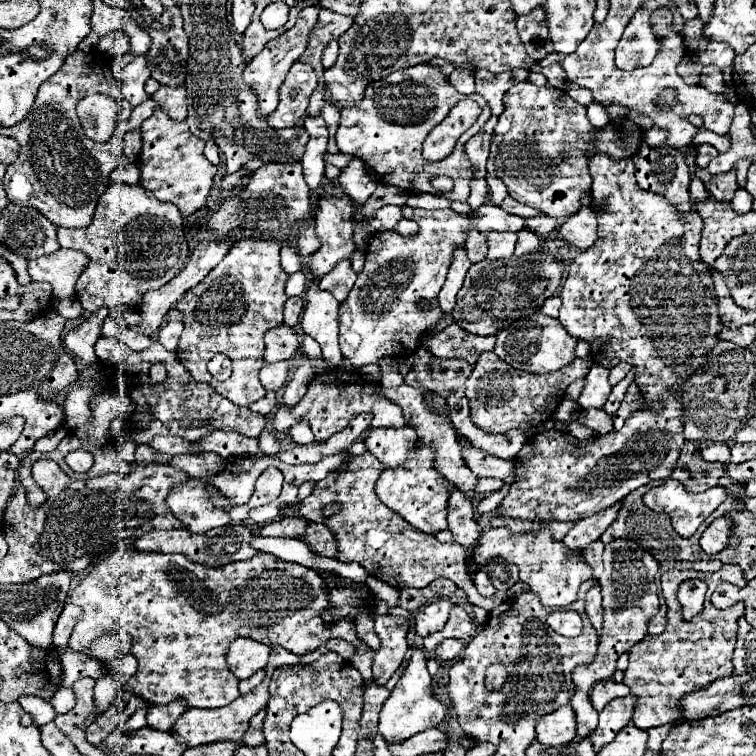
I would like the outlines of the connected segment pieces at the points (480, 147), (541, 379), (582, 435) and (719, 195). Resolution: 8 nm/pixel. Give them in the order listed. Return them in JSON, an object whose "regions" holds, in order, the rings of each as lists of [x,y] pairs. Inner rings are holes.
{"regions":[[[[490,117],[486,125],[464,145],[464,151],[472,163],[474,177],[486,177],[486,161],[488,161],[488,149],[490,149],[490,137],[494,125],[496,125],[496,117]]],[[[486,351],[478,357],[474,363],[474,369],[466,381],[466,397],[470,403],[470,417],[472,423],[486,431],[486,433],[506,433],[510,429],[528,431],[530,427],[538,427],[542,421],[550,419],[556,403],[562,401],[566,387],[586,377],[588,369],[592,367],[592,359],[574,359],[570,365],[548,373],[548,375],[536,375],[536,373],[524,373],[502,361],[494,351]]],[[[572,421],[572,423],[568,425],[568,433],[574,435],[576,439],[590,439],[590,437],[596,437],[596,435],[598,435],[596,431],[592,431],[592,429],[588,429],[588,427],[576,425],[576,421]]],[[[696,169],[696,175],[704,181],[708,193],[716,199],[722,201],[732,201],[734,191],[738,189],[738,181],[736,181],[736,173],[728,171],[722,175],[710,175],[706,169]]]]}

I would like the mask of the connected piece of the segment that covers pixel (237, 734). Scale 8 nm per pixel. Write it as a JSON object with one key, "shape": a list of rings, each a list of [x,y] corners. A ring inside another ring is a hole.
{"shape":[[[266,675],[266,679],[254,687],[250,693],[246,695],[240,695],[236,701],[232,701],[230,705],[226,707],[220,707],[220,709],[188,709],[188,713],[184,713],[172,727],[172,731],[178,735],[178,741],[180,743],[186,743],[188,747],[194,747],[194,745],[202,745],[202,743],[212,743],[212,741],[224,741],[224,739],[232,739],[232,741],[238,741],[242,739],[242,735],[246,733],[248,729],[248,721],[266,707],[268,699],[270,699],[270,693],[268,693],[268,683],[270,683],[270,675]]]}

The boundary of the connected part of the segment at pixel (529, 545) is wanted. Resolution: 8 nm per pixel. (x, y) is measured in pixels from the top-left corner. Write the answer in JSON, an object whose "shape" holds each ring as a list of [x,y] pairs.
{"shape":[[[488,529],[480,535],[478,545],[472,549],[472,561],[478,567],[484,567],[492,557],[502,557],[508,563],[514,563],[520,569],[520,579],[530,585],[530,589],[540,597],[544,607],[562,609],[576,601],[578,587],[592,577],[592,569],[582,561],[580,551],[570,551],[562,541],[552,539],[552,535],[542,529],[538,533],[514,535],[508,529]]]}

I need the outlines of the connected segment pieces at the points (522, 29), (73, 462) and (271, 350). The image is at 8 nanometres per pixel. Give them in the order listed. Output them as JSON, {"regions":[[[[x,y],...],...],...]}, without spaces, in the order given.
{"regions":[[[[536,7],[526,15],[518,15],[516,27],[518,27],[522,43],[526,45],[528,55],[534,61],[540,61],[548,53],[552,53],[552,41],[548,37],[548,27],[544,25],[544,9],[542,7]]],[[[72,451],[66,455],[66,463],[76,473],[86,473],[92,467],[94,460],[91,453],[86,451]]],[[[278,325],[278,327],[270,329],[264,335],[264,343],[266,343],[266,349],[264,349],[266,363],[290,359],[300,347],[300,339],[298,339],[296,331],[288,325]]]]}

